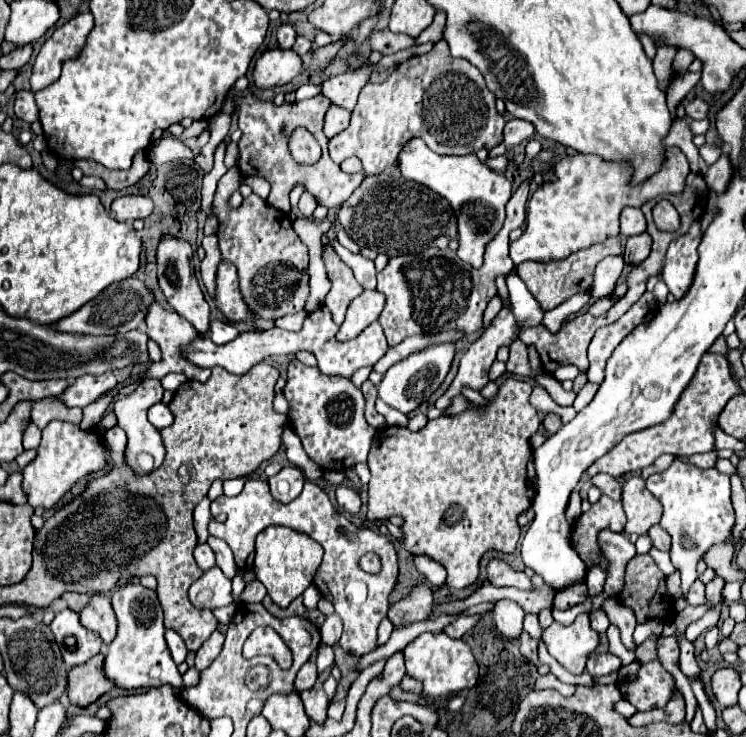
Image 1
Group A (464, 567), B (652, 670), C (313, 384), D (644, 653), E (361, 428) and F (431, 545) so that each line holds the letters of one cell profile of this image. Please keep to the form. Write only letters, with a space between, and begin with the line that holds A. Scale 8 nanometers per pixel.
A F
B
C E
D

